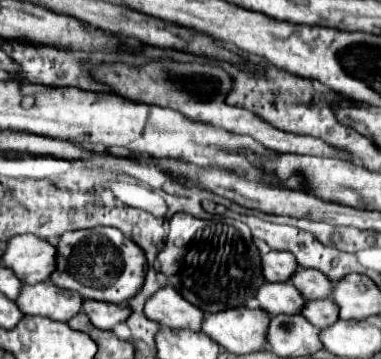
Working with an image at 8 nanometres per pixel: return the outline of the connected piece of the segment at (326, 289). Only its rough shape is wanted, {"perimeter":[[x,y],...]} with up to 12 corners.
{"perimeter":[[299,268],[291,284],[305,300],[327,298],[331,282],[319,270]]}

